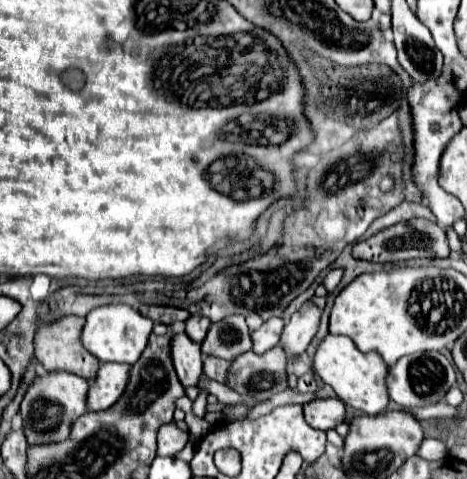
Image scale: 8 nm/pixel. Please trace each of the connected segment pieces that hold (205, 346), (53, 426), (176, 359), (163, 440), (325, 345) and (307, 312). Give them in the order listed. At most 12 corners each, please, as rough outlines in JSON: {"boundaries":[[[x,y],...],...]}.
{"boundaries":[[[244,316],[214,322],[202,342],[206,356],[234,360],[252,350]],[[36,376],[20,406],[28,444],[64,440],[88,380]],[[186,332],[170,342],[170,356],[184,386],[202,374],[200,344]],[[174,422],[158,430],[158,456],[176,456],[188,442]],[[328,334],[314,370],[344,404],[386,410],[388,366]],[[306,302],[284,326],[288,360],[302,356],[318,330],[322,310]]]}

